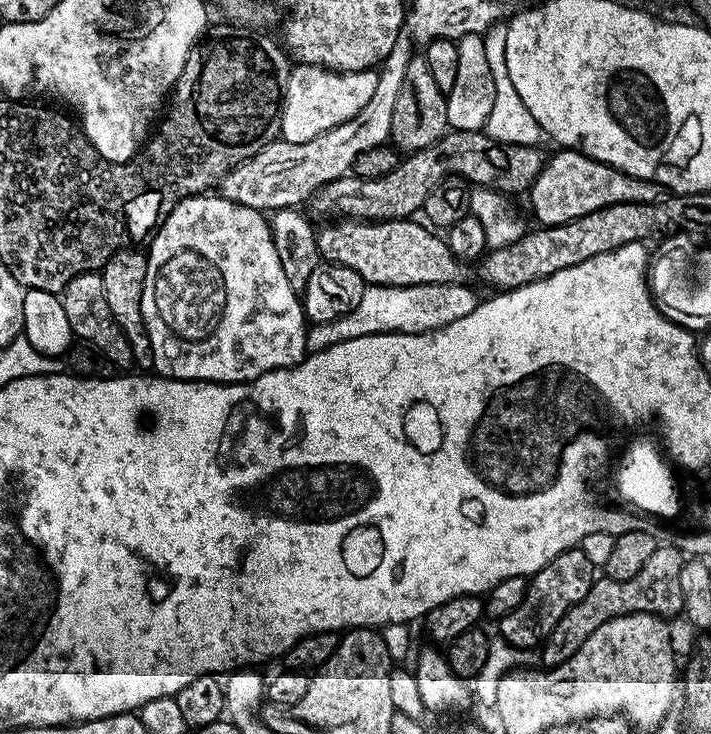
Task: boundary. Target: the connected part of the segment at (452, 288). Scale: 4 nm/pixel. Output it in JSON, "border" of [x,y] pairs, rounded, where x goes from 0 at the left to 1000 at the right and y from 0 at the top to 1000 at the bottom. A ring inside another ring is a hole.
{"border":[[[519,387],[504,417],[464,439],[439,441],[432,448],[435,481],[451,480],[475,466],[533,452],[591,454],[623,447],[667,424],[672,403],[655,387],[582,387],[579,391]]]}

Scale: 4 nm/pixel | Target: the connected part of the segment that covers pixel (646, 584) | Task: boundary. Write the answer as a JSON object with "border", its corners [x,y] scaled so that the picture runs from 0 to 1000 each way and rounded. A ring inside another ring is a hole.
{"border":[[[930,740],[924,744],[920,756],[909,764],[909,771],[903,771],[903,777],[897,777],[897,782],[892,787],[834,789],[830,804],[824,804],[824,815],[819,815],[819,820],[802,826],[796,831],[796,837],[790,837],[785,853],[779,853],[771,871],[764,873],[764,903],[771,907],[796,903],[821,877],[821,872],[830,869],[830,864],[835,864],[835,858],[841,858],[841,853],[871,839],[890,839],[899,834],[913,834],[917,839],[930,842],[955,841],[962,831],[955,783],[959,782],[965,757],[955,747],[944,740],[940,741]]]}

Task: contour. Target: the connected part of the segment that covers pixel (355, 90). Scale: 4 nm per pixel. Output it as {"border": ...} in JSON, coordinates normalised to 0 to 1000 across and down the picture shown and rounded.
{"border":[[[422,87],[405,99],[394,150],[394,185],[408,193],[436,193],[447,183],[498,161],[532,119],[532,97],[470,98],[446,87]]]}

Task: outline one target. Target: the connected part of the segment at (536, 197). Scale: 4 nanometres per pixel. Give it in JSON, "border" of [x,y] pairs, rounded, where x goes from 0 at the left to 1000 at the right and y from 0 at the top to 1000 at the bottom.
{"border":[[[803,204],[783,206],[783,213],[769,214],[765,230],[748,249],[748,289],[754,293],[752,304],[759,308],[795,305],[819,292],[847,286],[852,281],[879,278],[880,275],[909,275],[921,278],[930,271],[931,257],[921,245],[892,243],[875,232],[841,221],[816,207]]]}

